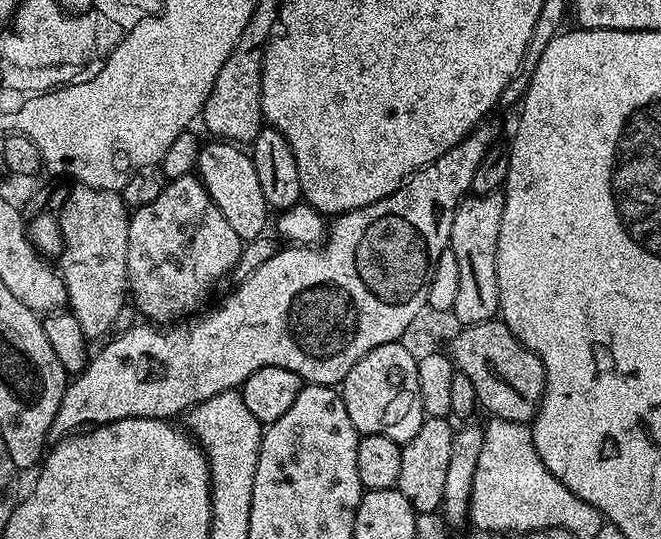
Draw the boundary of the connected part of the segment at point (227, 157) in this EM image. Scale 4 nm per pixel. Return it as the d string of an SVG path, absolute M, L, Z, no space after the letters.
M208 142L201 147L198 175L204 181L212 201L226 214L226 222L234 226L241 242L256 240L265 235L264 227L269 227L270 209L258 182L258 170L254 170L251 155L243 147L227 142Z

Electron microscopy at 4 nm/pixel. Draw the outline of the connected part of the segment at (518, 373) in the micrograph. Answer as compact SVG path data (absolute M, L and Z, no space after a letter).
M493 318L459 330L452 336L452 363L459 375L470 378L479 407L497 420L528 424L544 395L544 367L540 359L520 343L503 319Z

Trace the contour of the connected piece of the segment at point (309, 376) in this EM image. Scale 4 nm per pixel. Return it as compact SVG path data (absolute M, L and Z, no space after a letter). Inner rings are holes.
M488 122L481 124L461 144L446 150L446 154L442 154L442 158L438 158L433 164L427 164L425 168L415 172L401 188L394 190L394 194L390 194L370 206L362 206L358 210L346 212L335 217L327 229L326 239L319 246L281 247L268 262L264 262L262 266L258 267L258 270L254 270L252 274L241 279L236 284L238 285L236 293L217 312L212 312L209 316L201 315L199 317L201 320L188 333L176 332L173 336L167 336L164 330L157 330L155 327L152 327L152 329L128 326L121 331L124 332L121 336L113 335L111 337L113 340L97 356L95 353L91 357L87 368L79 373L69 383L68 387L64 389L58 414L54 416L54 422L52 423L51 435L60 438L65 434L75 433L85 426L109 424L115 420L125 420L135 416L151 416L154 420L173 418L172 416L178 412L181 411L180 413L183 413L189 406L200 404L201 401L210 398L214 394L239 389L243 385L244 380L250 378L250 374L254 374L254 370L262 370L262 366L282 366L286 370L298 374L301 381L310 384L339 385L346 378L346 374L350 374L350 370L363 356L370 354L370 350L374 350L378 346L399 341L403 331L406 330L406 326L409 326L410 322L414 321L415 316L419 312L423 312L428 308L428 291L430 290L430 282L436 269L436 263L438 258L442 258L442 254L449 251L450 248L448 239L450 238L450 226L454 226L454 214L461 202L471 193L474 174L478 174L478 166L482 166L485 156L495 145L492 143L496 140L496 132L491 128L490 124ZM144 356L148 360L153 360L156 364L161 364L164 367L164 376L144 376Z

